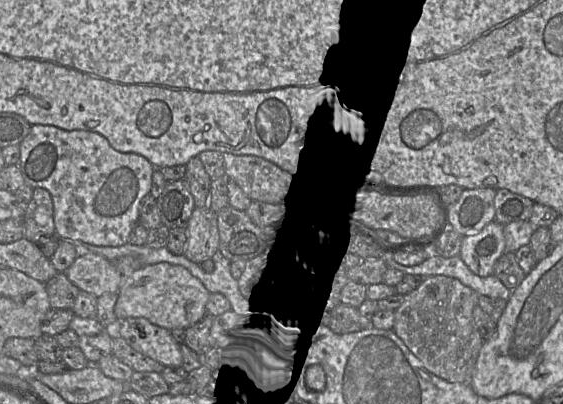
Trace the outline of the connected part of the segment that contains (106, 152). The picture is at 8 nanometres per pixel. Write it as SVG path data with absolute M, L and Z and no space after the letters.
M32 125L19 146L19 168L25 184L32 188L44 188L51 194L55 234L59 238L94 246L121 246L129 243L132 230L139 221L140 202L151 191L155 167L149 160L136 153L115 150L99 133L67 131L52 125Z

